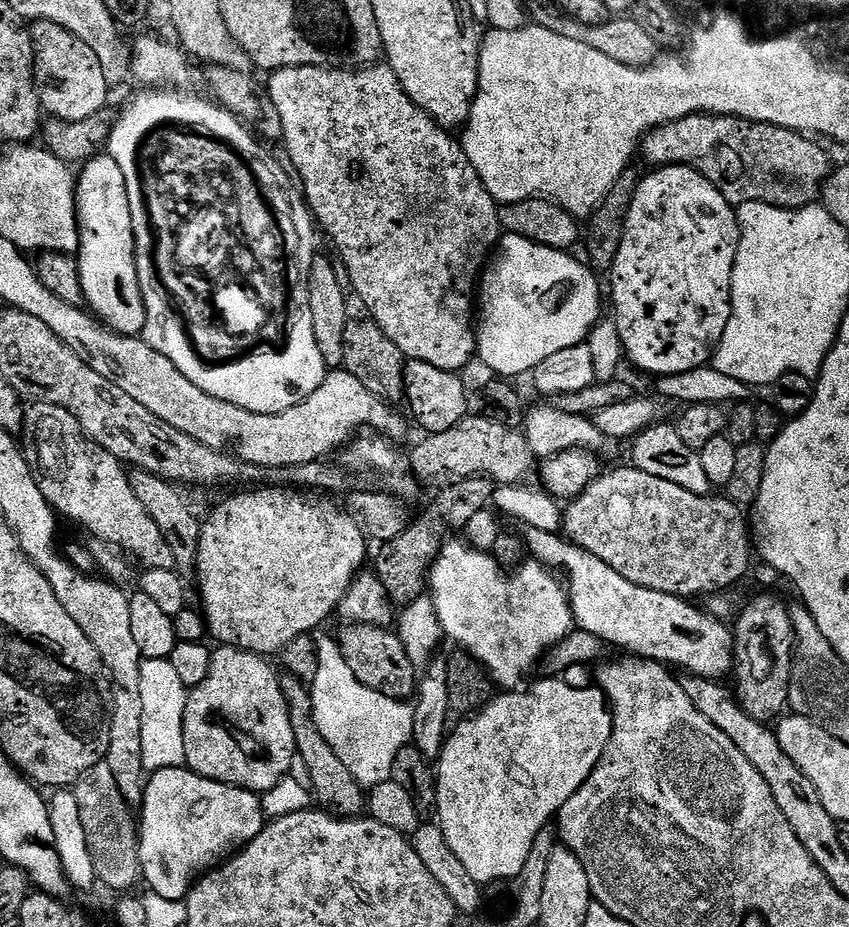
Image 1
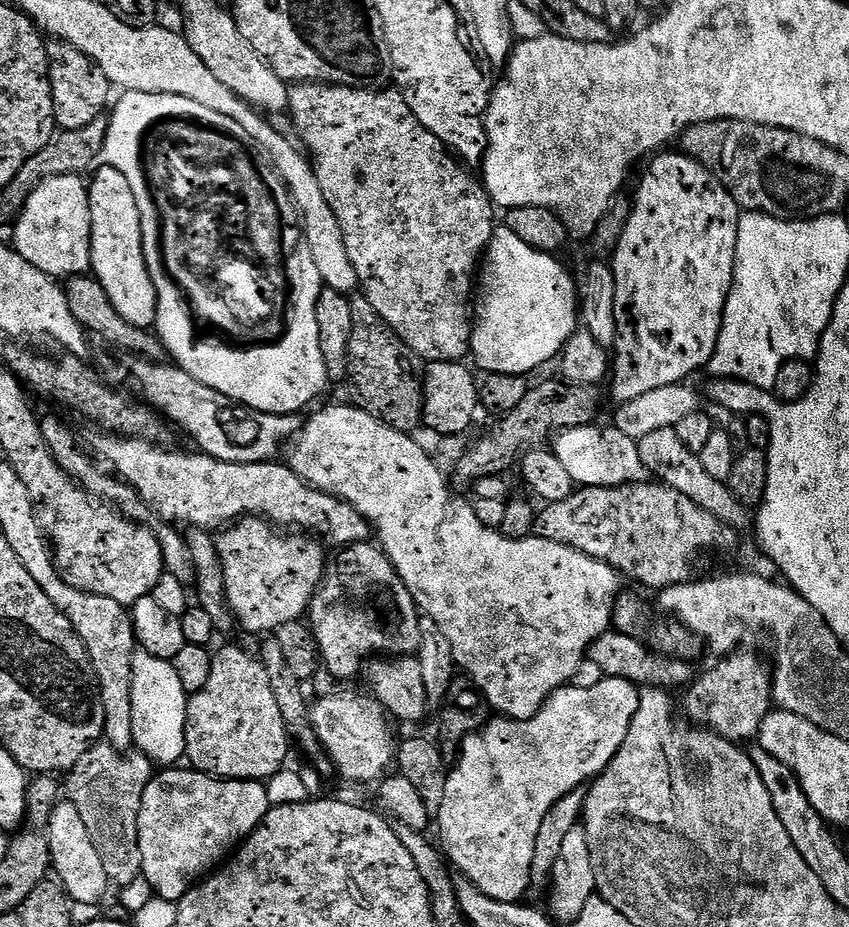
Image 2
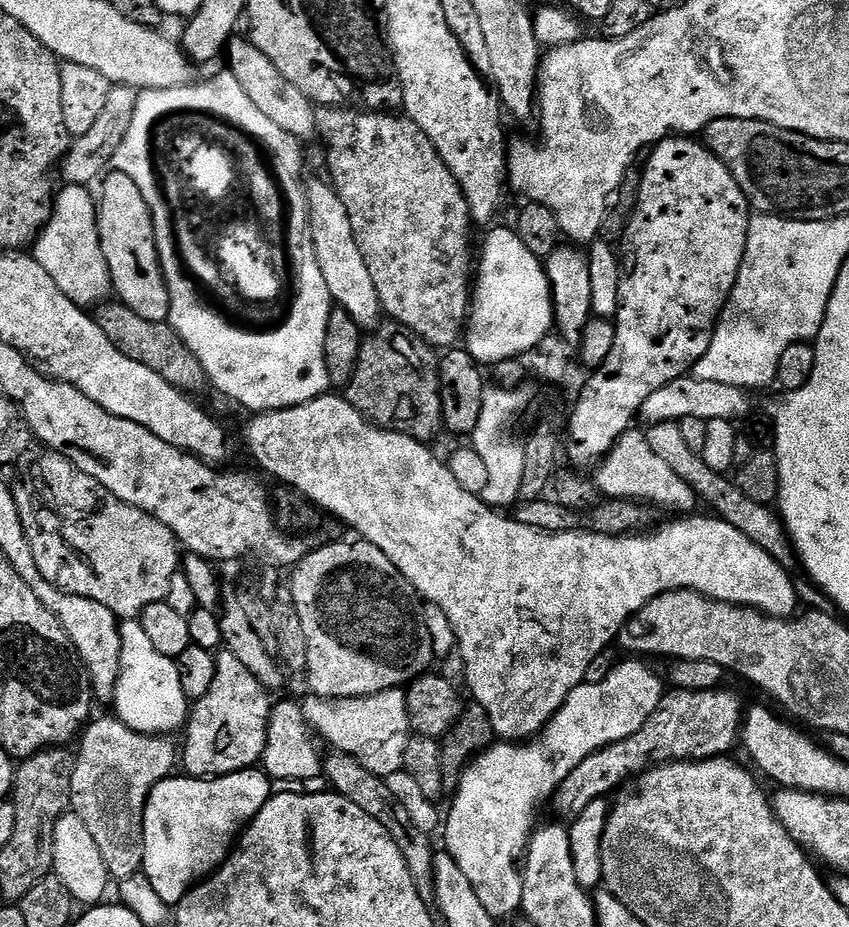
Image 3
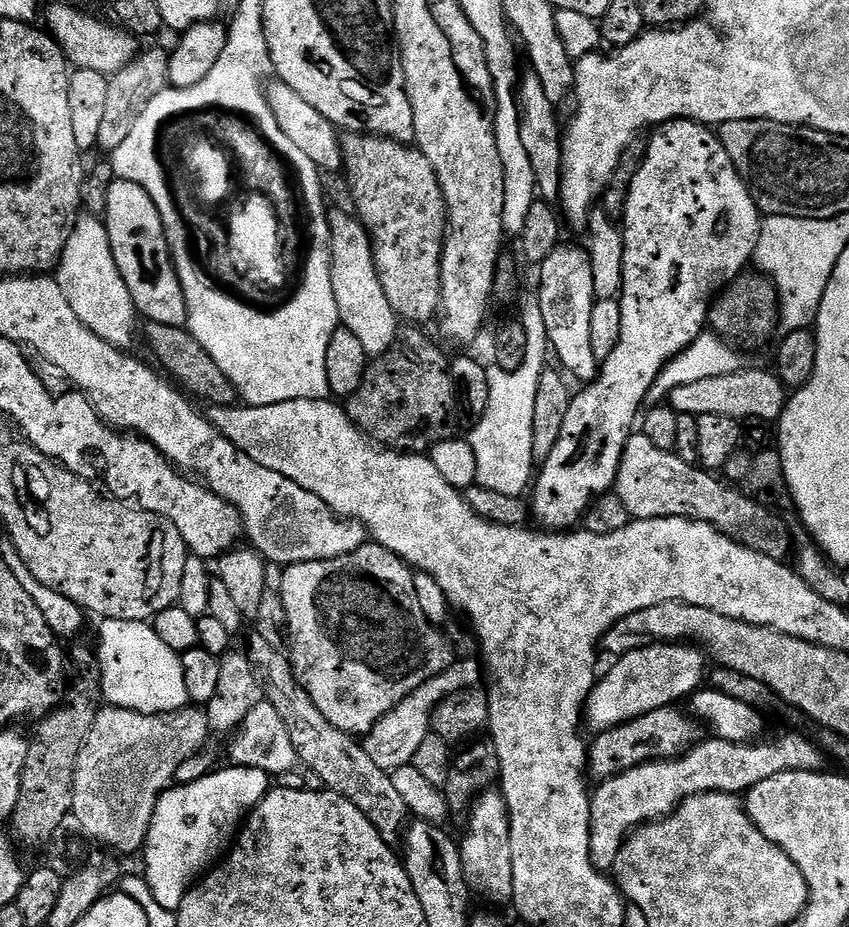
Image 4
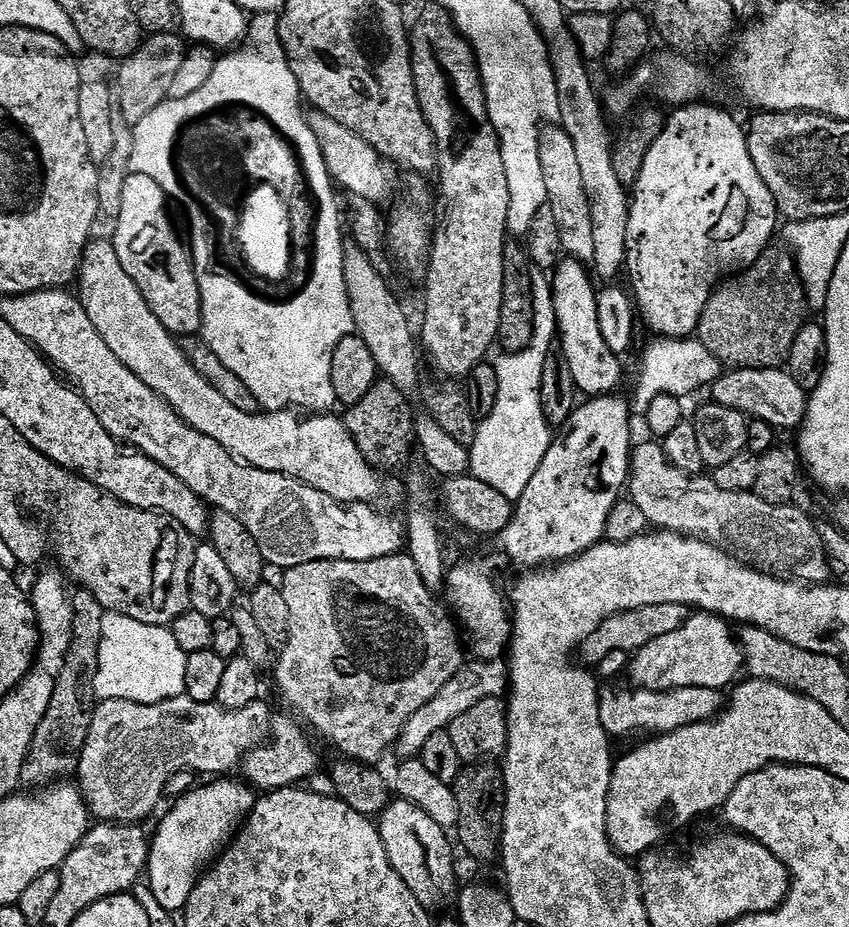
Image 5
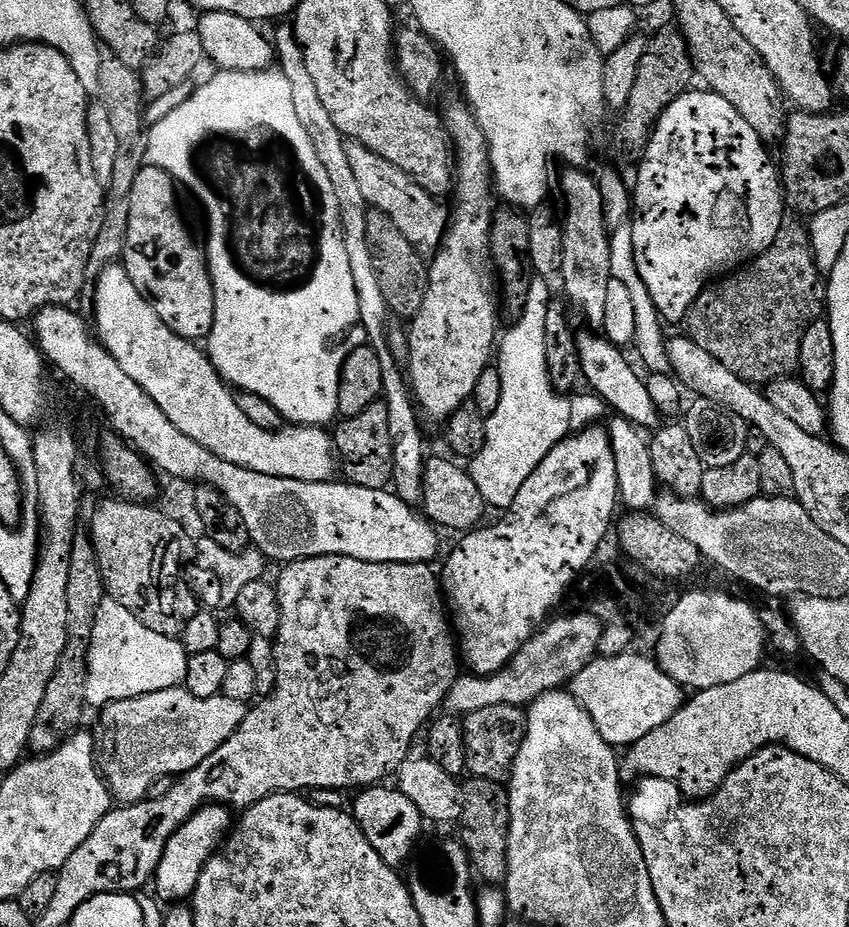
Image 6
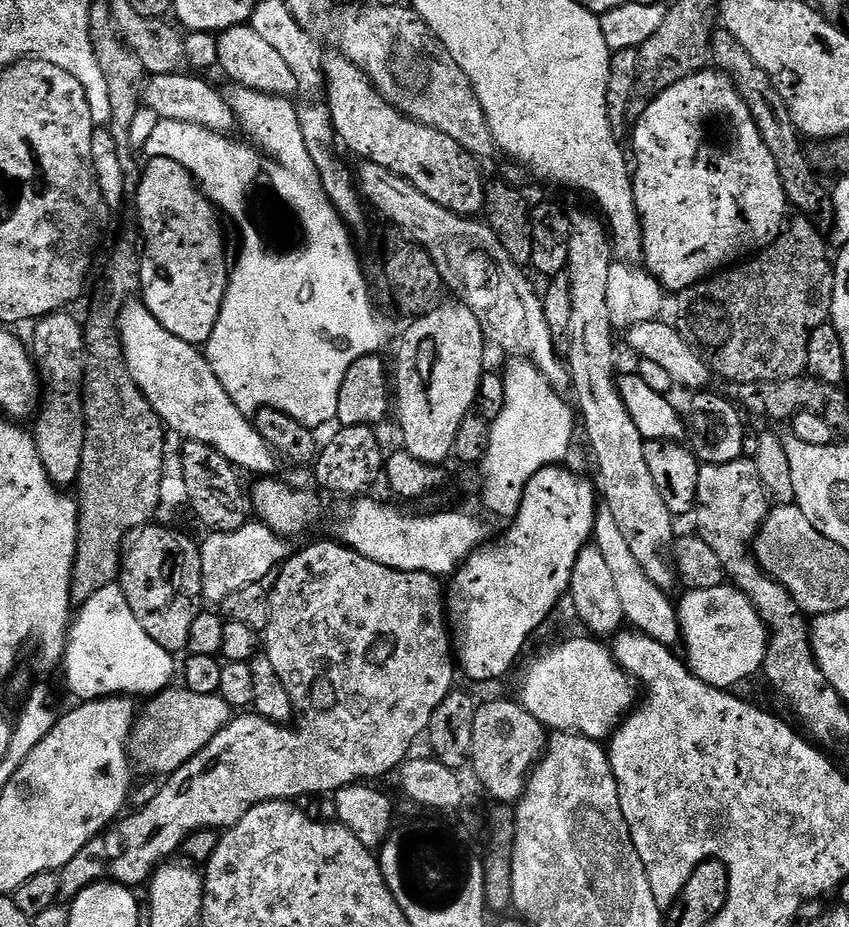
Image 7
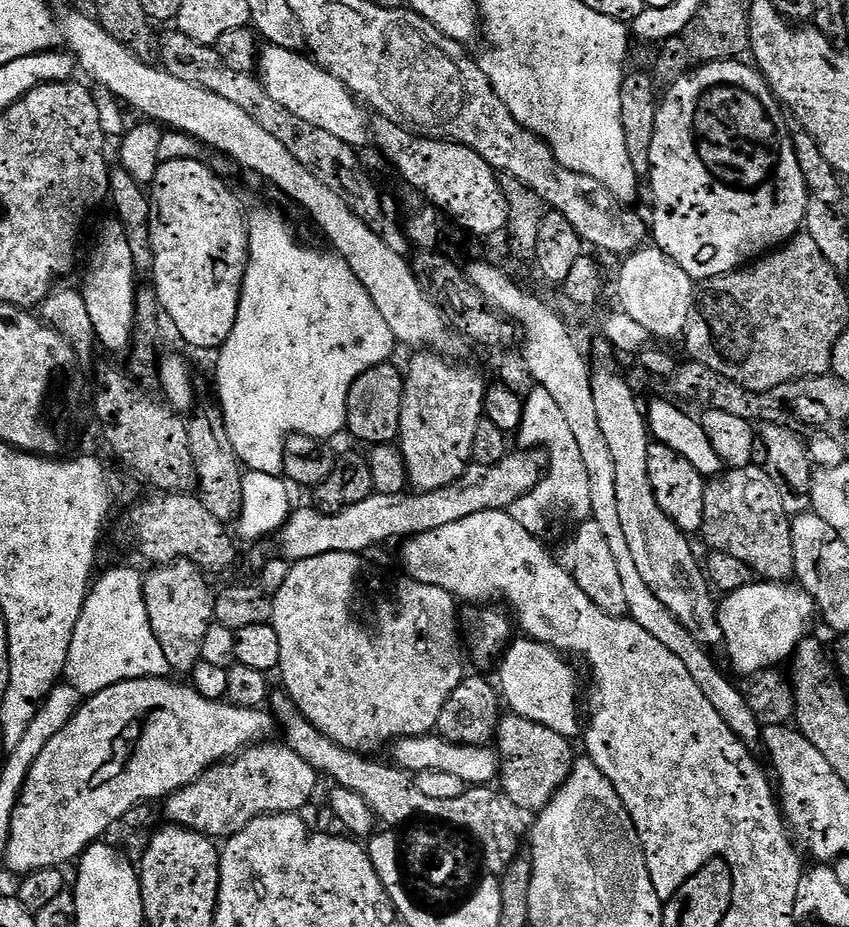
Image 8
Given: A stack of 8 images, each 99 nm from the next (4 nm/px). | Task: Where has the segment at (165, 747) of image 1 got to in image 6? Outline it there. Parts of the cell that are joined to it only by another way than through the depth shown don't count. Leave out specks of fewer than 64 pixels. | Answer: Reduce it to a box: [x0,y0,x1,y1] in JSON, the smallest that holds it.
[88,598,188,710]

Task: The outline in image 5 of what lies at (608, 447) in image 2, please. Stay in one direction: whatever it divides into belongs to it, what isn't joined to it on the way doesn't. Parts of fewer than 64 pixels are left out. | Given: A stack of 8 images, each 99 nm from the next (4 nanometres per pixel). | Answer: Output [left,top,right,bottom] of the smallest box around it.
[626,443,833,586]

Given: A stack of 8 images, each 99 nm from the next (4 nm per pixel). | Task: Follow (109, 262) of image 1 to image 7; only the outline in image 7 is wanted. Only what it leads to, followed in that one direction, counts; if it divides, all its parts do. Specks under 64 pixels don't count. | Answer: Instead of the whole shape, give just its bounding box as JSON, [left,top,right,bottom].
[134,156,230,346]

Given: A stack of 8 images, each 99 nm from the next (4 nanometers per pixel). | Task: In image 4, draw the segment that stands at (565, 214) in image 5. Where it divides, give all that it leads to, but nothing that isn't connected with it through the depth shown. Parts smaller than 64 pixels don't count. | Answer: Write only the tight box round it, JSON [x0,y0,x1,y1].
[518,74,564,202]

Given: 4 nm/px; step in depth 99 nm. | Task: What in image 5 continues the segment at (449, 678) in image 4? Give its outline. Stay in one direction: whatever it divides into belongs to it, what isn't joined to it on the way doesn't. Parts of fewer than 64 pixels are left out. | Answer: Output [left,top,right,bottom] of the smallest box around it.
[394,659,510,758]

